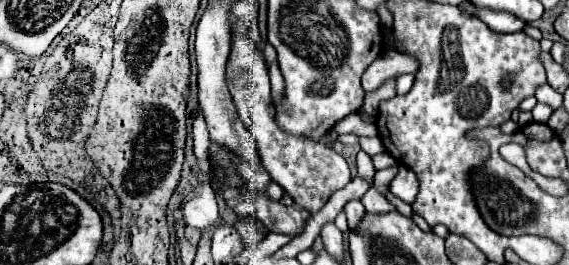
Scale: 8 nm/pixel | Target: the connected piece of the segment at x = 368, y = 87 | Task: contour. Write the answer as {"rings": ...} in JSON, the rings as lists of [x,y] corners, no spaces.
{"rings":[[[389,49],[381,53],[363,73],[361,84],[365,91],[375,91],[381,85],[385,85],[389,79],[399,77],[403,73],[415,73],[417,71],[417,61],[409,59],[407,55],[401,55],[395,49]]]}

